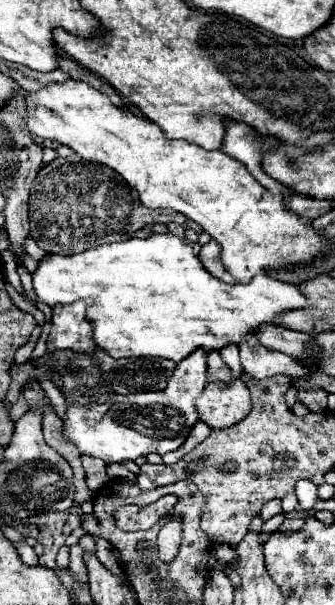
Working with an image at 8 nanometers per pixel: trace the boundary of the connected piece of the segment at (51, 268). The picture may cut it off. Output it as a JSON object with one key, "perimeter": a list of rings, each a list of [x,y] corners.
{"perimeter":[[[153,234],[145,240],[129,238],[73,256],[51,254],[39,262],[39,268],[33,274],[33,286],[39,300],[49,306],[69,304],[77,298],[91,298],[87,304],[87,318],[95,326],[95,342],[113,358],[155,356],[181,362],[197,348],[203,348],[209,354],[229,344],[239,346],[249,336],[255,336],[263,324],[273,324],[279,314],[307,306],[297,284],[281,282],[267,274],[257,274],[251,284],[231,286],[221,282],[203,268],[191,244],[185,244],[173,234]]]}

